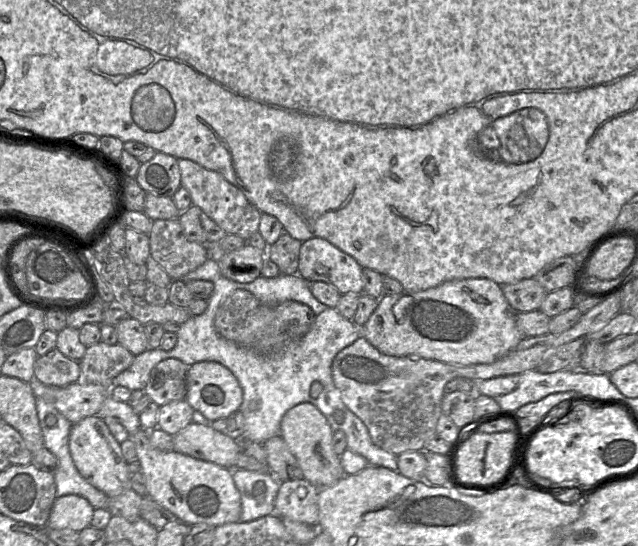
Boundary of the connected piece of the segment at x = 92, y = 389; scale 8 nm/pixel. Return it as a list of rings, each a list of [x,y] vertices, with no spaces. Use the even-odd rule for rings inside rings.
[[[36,379],[29,384],[36,398],[52,404],[72,424],[98,415],[104,400],[110,395],[110,387],[82,380],[62,387],[48,386]]]

